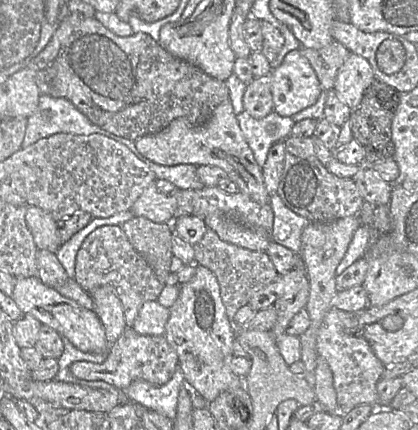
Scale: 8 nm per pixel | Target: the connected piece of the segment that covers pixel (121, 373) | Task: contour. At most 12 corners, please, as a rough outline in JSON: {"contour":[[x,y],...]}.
{"contour":[[125,328],[102,363],[77,361],[78,379],[123,391],[163,385],[178,366],[164,335]]}

